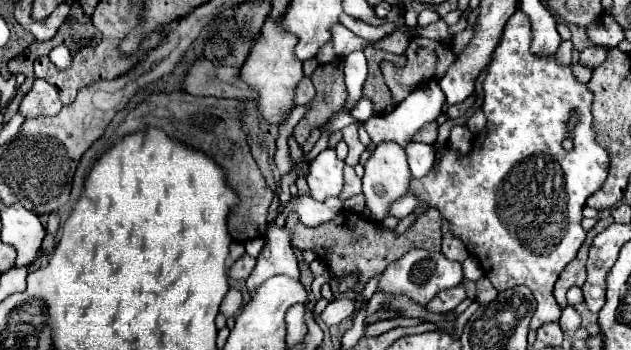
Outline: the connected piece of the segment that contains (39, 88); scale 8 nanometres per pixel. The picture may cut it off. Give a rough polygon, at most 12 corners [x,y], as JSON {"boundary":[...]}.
{"boundary":[[36,79],[22,99],[24,119],[56,115],[62,103],[56,89]]}

